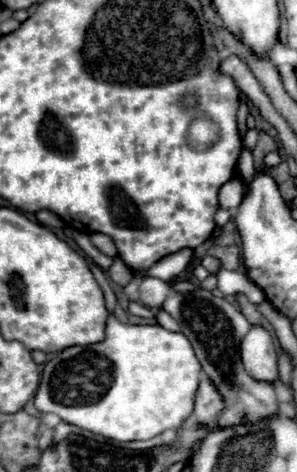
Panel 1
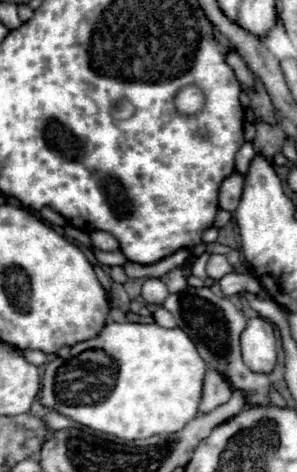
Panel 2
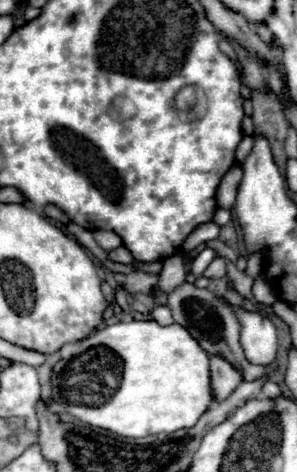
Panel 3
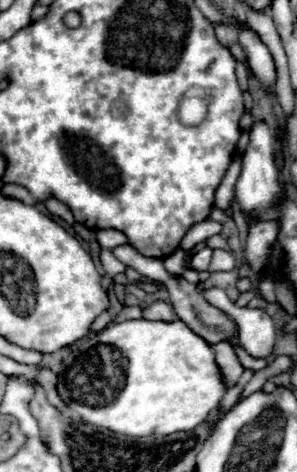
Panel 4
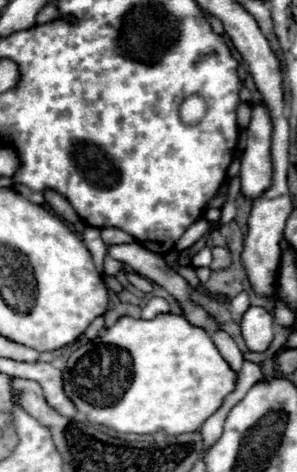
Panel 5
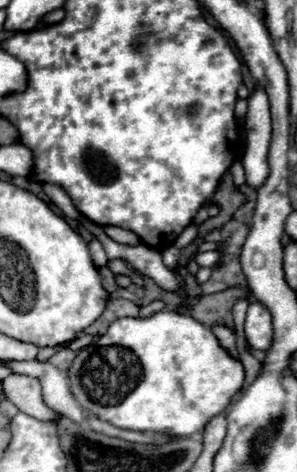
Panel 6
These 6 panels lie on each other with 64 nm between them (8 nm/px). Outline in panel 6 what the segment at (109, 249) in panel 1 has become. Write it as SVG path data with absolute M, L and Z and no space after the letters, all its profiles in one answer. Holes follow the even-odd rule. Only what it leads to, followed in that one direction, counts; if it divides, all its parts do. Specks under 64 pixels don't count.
M104 226L104 232L106 232L112 240L116 240L116 242L120 242L120 244L126 244L126 246L136 246L136 244L140 244L138 234L134 234L132 230L120 228L120 226Z

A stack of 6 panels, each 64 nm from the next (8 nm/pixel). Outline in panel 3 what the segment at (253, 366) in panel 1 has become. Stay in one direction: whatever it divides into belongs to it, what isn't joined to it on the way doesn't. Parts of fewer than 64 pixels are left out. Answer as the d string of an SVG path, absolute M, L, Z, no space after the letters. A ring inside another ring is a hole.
M230 306L234 310L234 316L238 318L242 330L240 330L240 344L244 348L244 354L252 364L272 364L276 358L276 328L272 320L260 312L250 312L242 306Z

